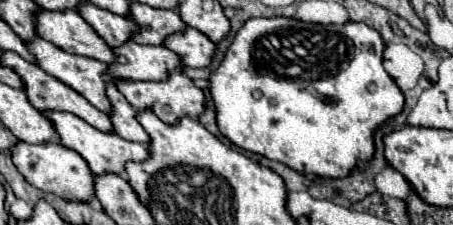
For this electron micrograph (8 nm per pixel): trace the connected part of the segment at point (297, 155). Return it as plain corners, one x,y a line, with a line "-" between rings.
273,17
273,19
249,19
237,33
235,41
229,47
229,53
225,57
225,61
221,63
221,67
211,75
211,97
215,101
217,107
217,125
221,129
221,133
231,139
237,147
251,151
251,153
259,153
267,159
279,161
287,167
291,167
293,171
297,171
302,175
319,175
319,177
327,177
327,179
335,179
335,177
347,177
359,161
369,161
369,157
373,157
375,153
375,141
373,135
375,131
387,123
389,119
393,119
395,115
399,115
405,107
405,99
401,89
397,87
397,83
389,77
389,73
385,73
383,67
383,51
385,51
385,41
381,41
381,35
375,29
369,29
369,25
365,23
343,23
343,25
317,25
317,23
303,23
299,19
289,19
289,17

